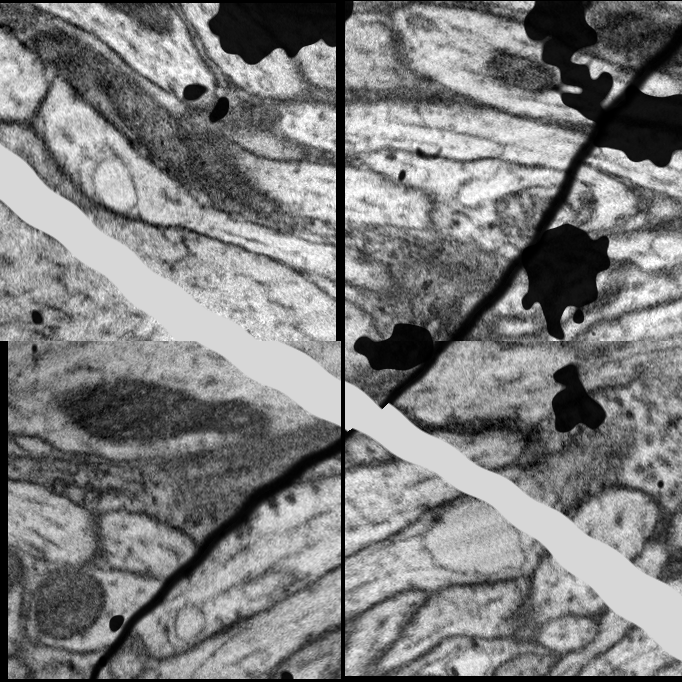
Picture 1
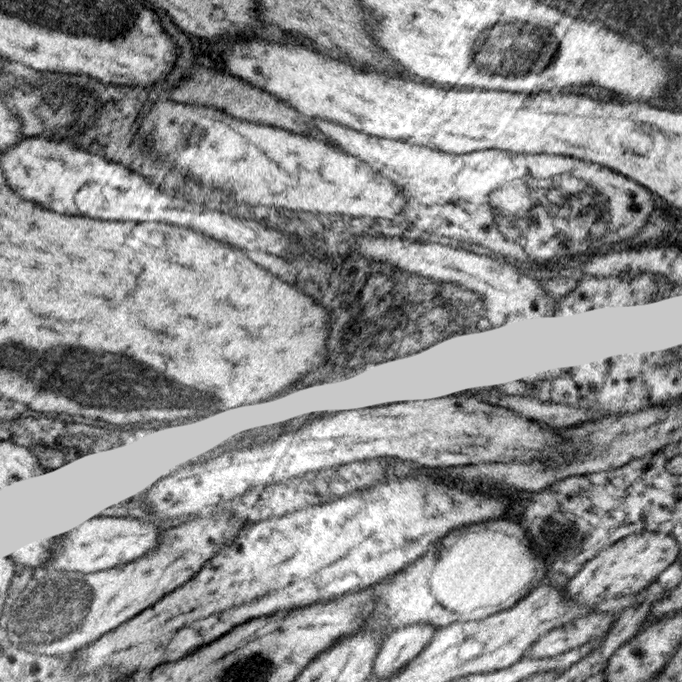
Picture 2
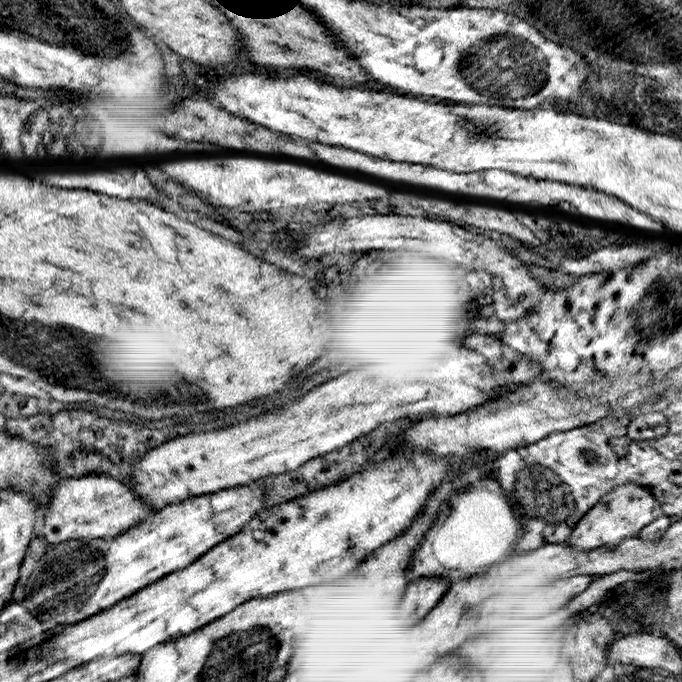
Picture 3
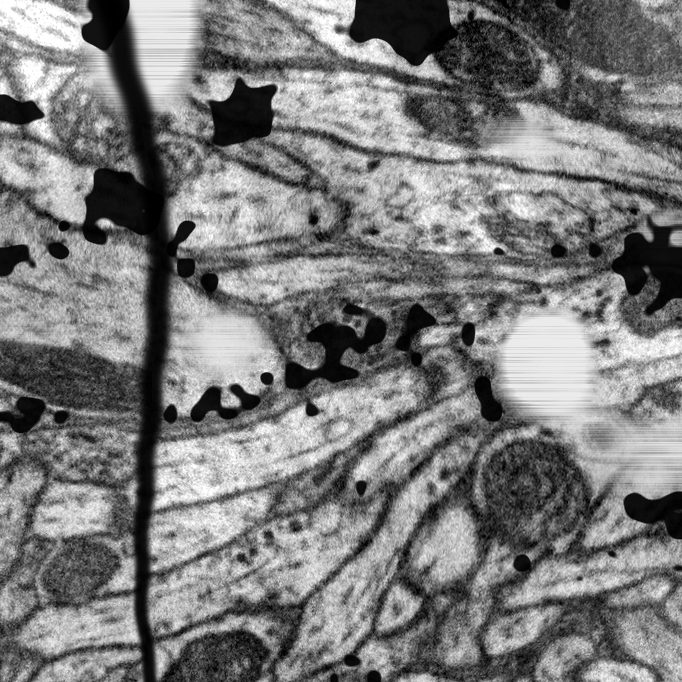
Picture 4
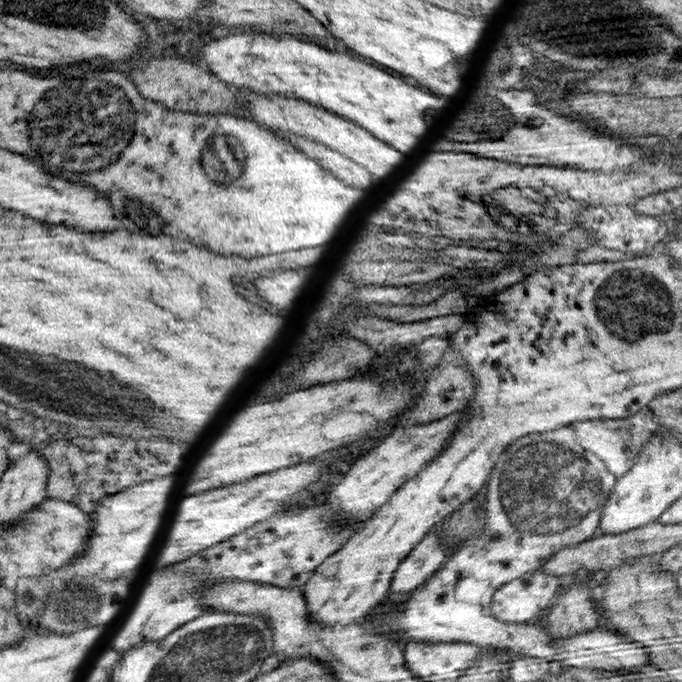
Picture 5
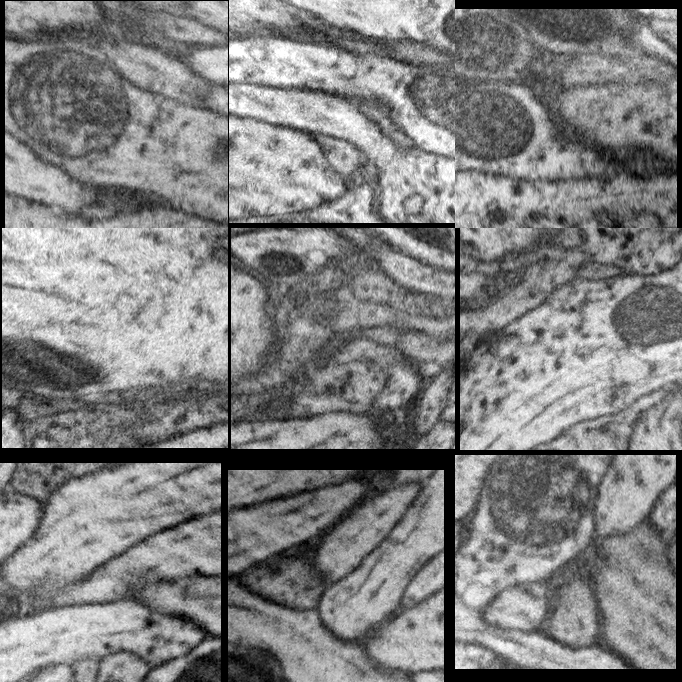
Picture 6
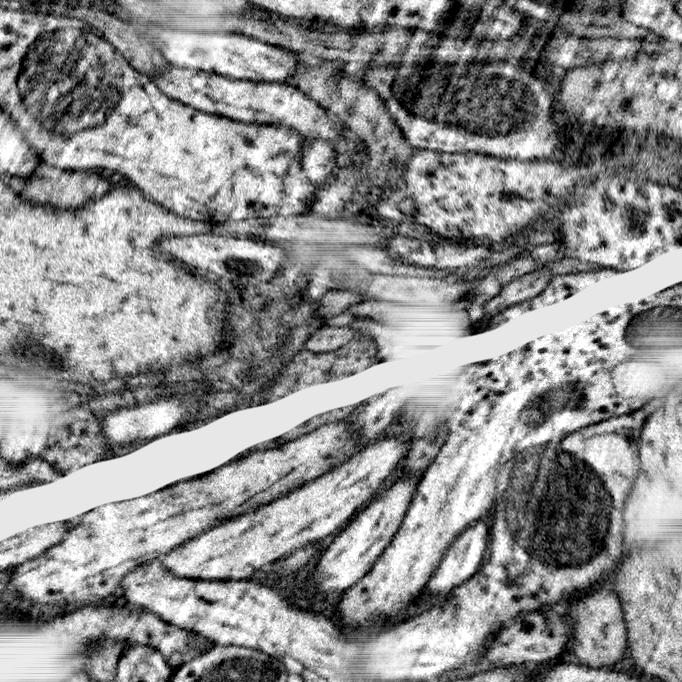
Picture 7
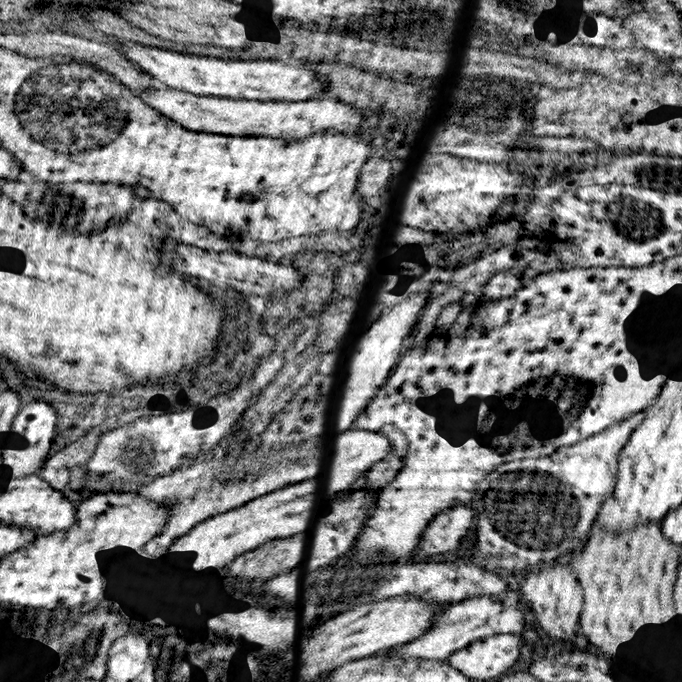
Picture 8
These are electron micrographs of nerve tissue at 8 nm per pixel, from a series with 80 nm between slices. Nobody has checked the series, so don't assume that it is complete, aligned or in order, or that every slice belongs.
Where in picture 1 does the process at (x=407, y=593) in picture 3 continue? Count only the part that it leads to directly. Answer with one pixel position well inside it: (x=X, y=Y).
(x=379, y=624)

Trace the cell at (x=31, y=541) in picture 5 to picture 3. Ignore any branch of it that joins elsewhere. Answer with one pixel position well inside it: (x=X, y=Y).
(x=94, y=506)

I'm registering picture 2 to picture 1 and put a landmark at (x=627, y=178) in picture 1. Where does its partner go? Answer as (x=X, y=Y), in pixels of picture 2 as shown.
(x=643, y=184)

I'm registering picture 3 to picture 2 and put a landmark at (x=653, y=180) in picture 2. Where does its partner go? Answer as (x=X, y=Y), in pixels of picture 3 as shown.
(x=658, y=214)

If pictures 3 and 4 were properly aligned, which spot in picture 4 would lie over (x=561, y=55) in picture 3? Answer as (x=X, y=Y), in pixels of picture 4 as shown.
(x=557, y=60)

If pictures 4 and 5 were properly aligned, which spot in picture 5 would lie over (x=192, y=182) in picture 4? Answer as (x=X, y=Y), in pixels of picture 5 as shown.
(x=243, y=173)

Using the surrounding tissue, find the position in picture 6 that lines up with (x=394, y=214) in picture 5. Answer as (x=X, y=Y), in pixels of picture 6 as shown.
(x=431, y=232)

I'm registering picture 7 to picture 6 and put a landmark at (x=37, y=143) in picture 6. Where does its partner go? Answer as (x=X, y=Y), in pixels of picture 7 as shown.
(x=33, y=120)

